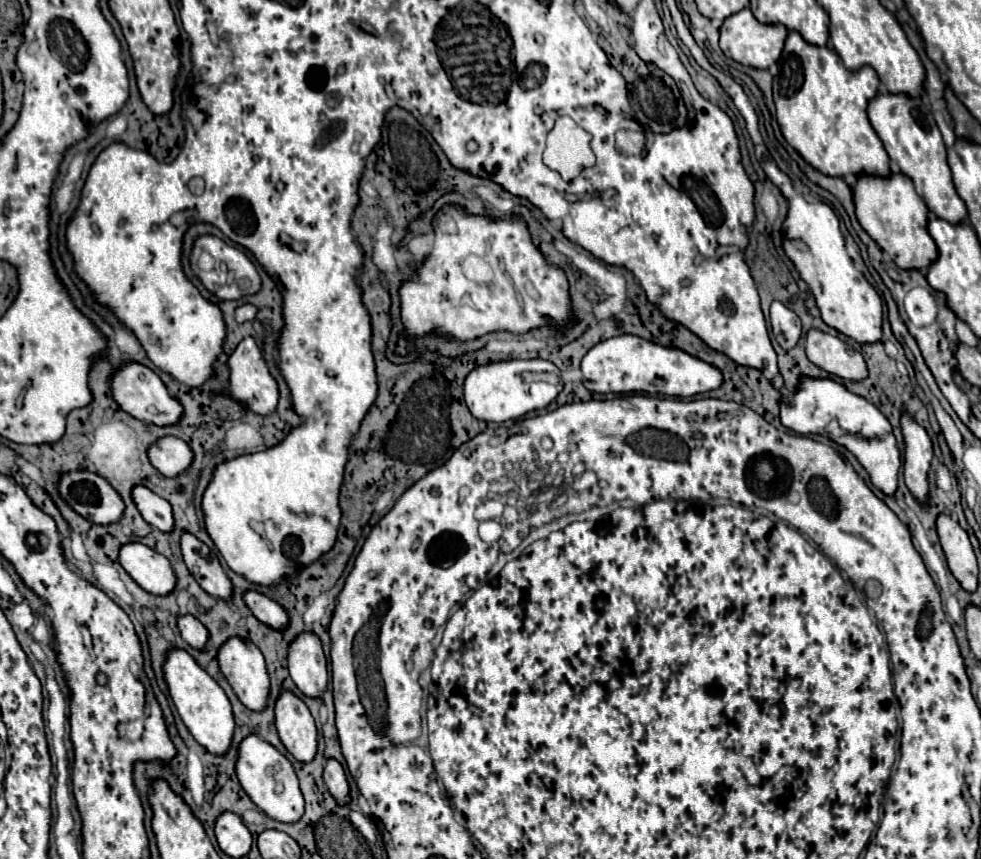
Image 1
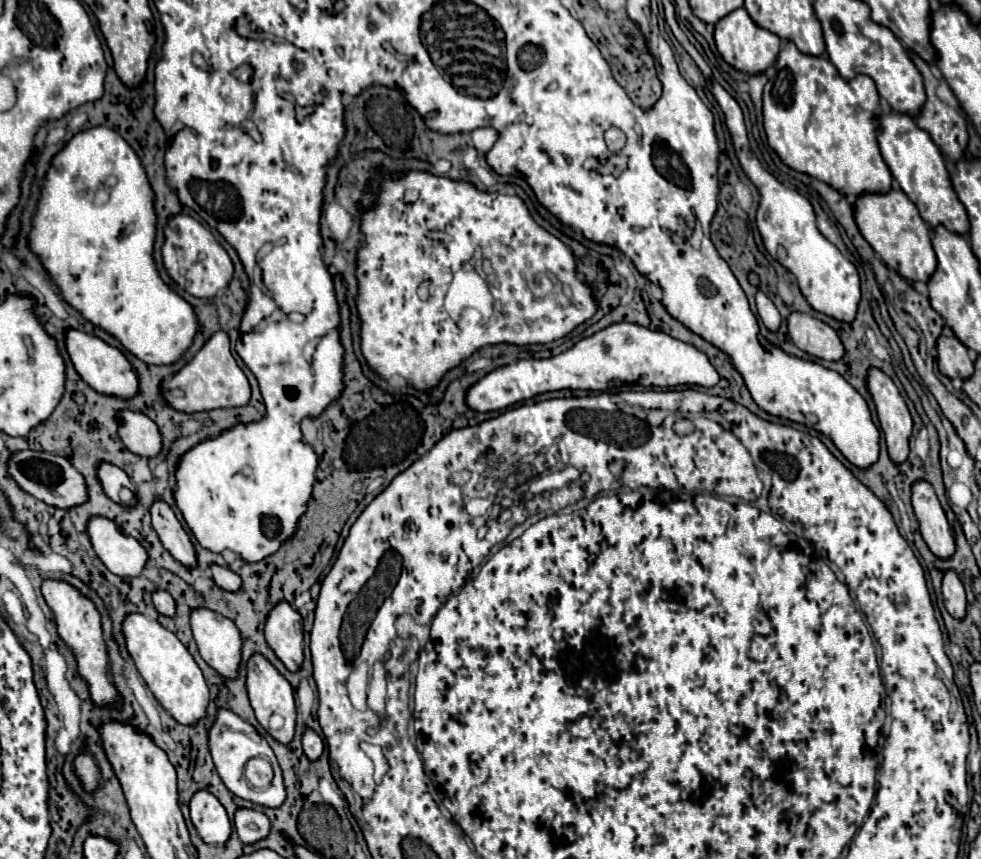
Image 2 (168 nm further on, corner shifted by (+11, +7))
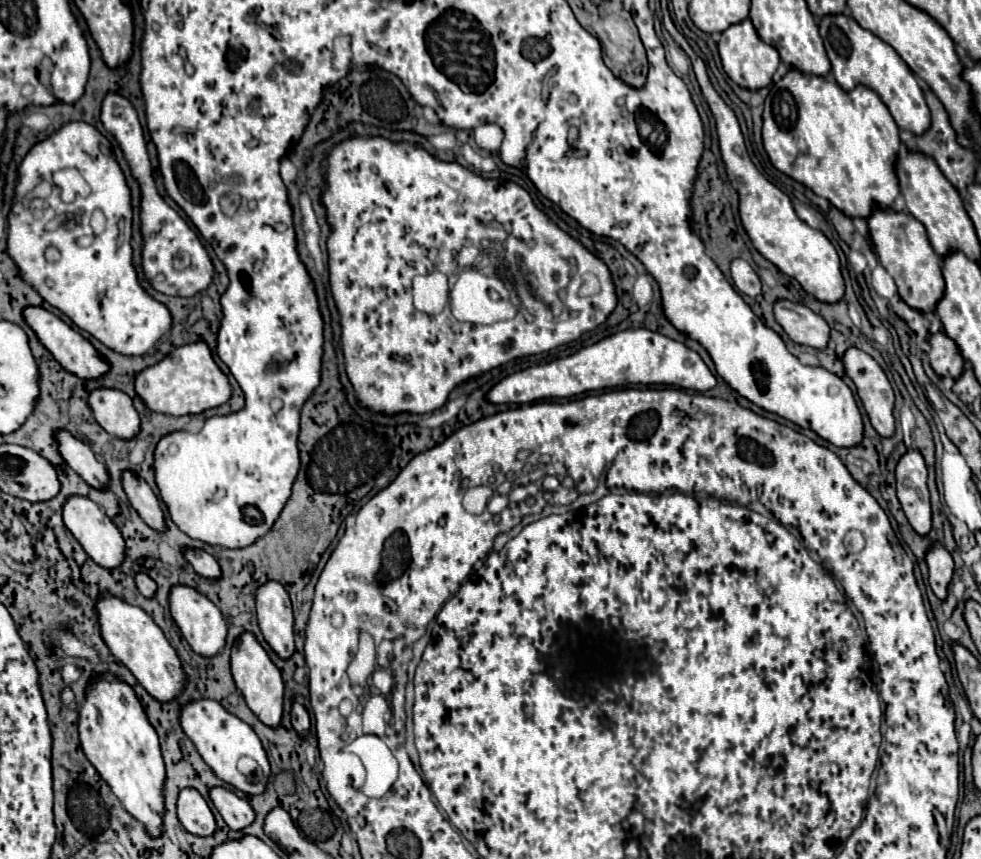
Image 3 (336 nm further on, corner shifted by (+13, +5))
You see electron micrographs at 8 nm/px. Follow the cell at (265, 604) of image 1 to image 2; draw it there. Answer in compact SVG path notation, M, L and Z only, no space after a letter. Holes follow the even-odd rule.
M214 564L214 566L212 566L212 574L214 574L214 582L216 582L220 588L224 588L224 590L228 590L228 592L238 592L238 590L242 590L242 578L240 578L238 574L234 574L232 570Z

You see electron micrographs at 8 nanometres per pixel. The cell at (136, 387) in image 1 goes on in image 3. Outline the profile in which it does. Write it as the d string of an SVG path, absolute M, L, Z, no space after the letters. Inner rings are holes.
M26 306L22 310L22 316L24 316L26 324L36 332L42 346L46 346L46 350L56 358L56 362L62 368L70 370L72 374L76 374L80 378L98 378L98 374L106 374L106 370L110 368L108 362L96 352L96 348L82 334L72 330L66 322L62 322L58 316L44 310L42 306Z

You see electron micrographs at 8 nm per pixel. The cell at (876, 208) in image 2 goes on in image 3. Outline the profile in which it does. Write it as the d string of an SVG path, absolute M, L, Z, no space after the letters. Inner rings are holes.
M874 208L872 216L868 218L870 236L876 246L876 256L886 272L894 278L898 286L900 298L918 312L934 312L936 304L944 296L944 282L942 282L942 260L932 250L924 226L902 212L886 212Z

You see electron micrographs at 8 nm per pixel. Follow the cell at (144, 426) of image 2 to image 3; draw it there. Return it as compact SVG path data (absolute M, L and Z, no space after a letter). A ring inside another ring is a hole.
M96 388L88 394L88 404L94 420L112 436L130 440L140 432L140 418L134 404L122 390Z

